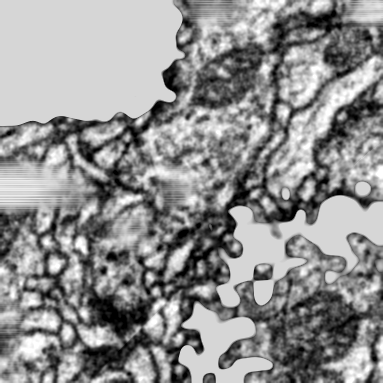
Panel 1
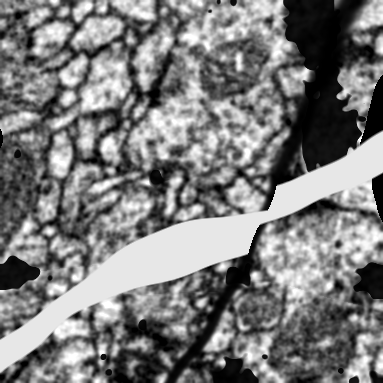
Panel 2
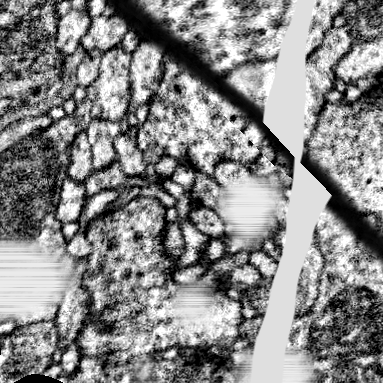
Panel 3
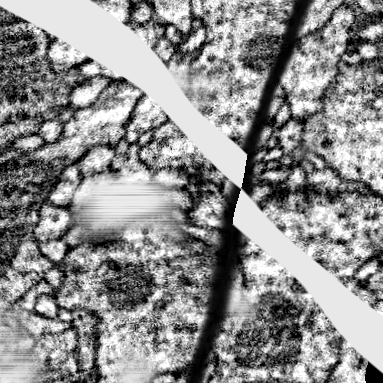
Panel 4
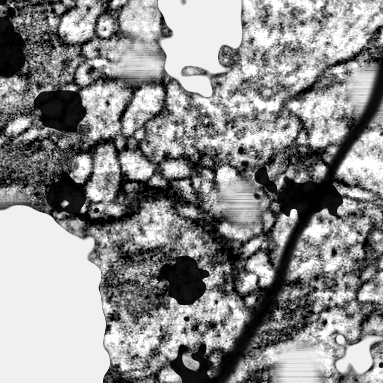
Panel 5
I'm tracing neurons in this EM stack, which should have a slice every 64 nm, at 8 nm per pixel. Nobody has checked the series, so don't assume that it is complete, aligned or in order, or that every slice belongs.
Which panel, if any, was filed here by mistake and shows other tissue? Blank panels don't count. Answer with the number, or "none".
none

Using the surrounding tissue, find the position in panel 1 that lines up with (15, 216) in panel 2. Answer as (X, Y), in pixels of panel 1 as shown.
(13, 223)

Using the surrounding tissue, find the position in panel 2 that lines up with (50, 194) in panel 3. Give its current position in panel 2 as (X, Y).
(27, 191)

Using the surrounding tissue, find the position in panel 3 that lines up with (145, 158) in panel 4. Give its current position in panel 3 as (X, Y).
(140, 142)

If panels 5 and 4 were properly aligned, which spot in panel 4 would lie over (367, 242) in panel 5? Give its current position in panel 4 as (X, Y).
(366, 239)

